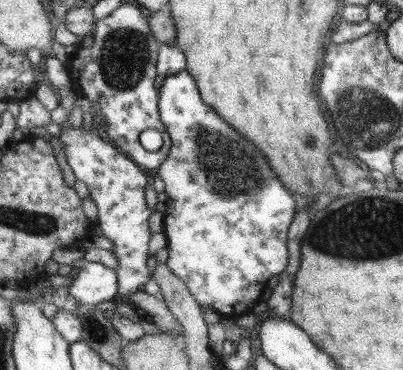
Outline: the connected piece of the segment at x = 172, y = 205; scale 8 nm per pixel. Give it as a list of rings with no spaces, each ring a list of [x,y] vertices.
[[[186,70],[176,72],[172,76],[162,79],[160,86],[160,116],[163,123],[167,127],[168,134],[171,136],[171,151],[168,153],[167,159],[158,167],[158,175],[165,184],[164,194],[166,194],[164,214],[163,232],[168,239],[167,250],[169,251],[169,258],[166,263],[169,270],[182,280],[182,283],[188,288],[188,291],[194,296],[196,302],[202,309],[210,308],[216,311],[219,315],[237,319],[239,316],[248,315],[250,308],[254,308],[254,300],[258,302],[268,278],[276,276],[287,271],[290,262],[289,248],[288,248],[288,230],[290,230],[291,223],[297,216],[296,196],[290,190],[284,188],[284,184],[280,182],[280,178],[274,174],[274,170],[270,168],[270,164],[266,162],[264,154],[244,136],[240,136],[236,129],[232,130],[232,126],[222,120],[222,117],[208,105],[200,94],[198,82],[195,77]]]

